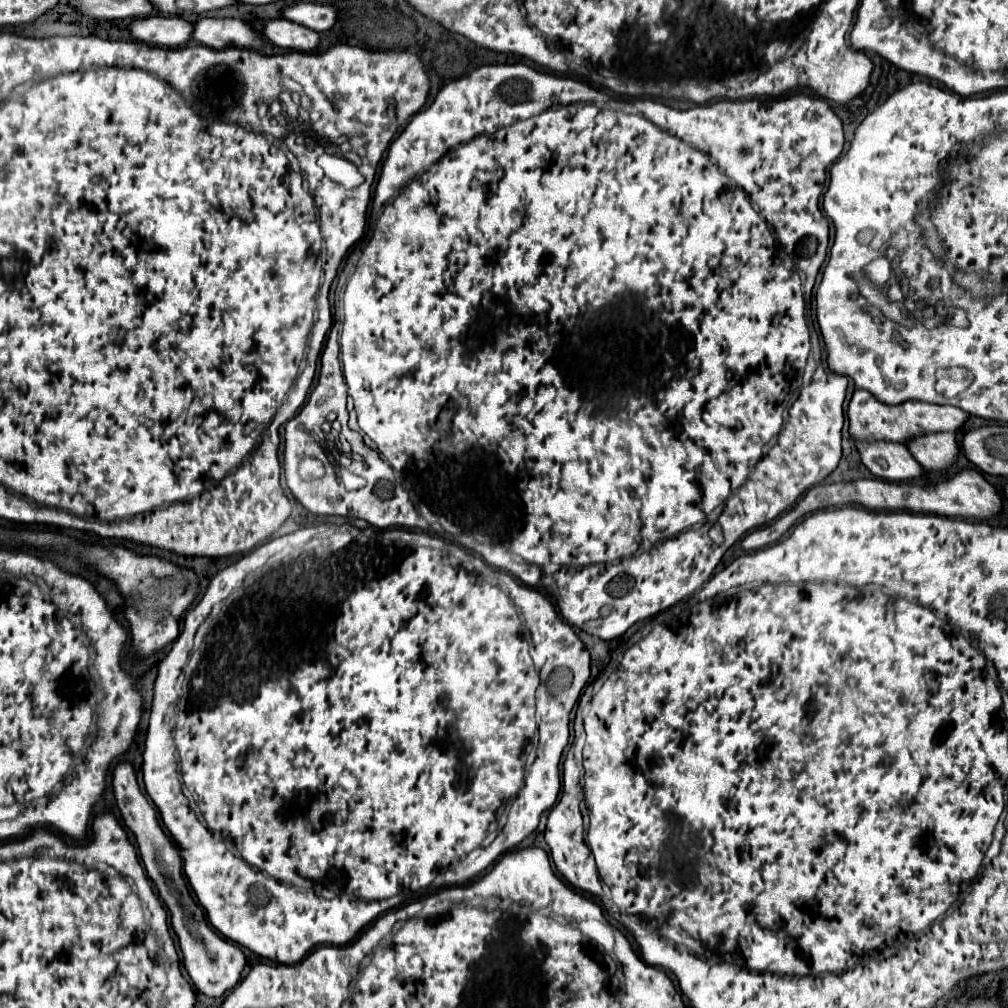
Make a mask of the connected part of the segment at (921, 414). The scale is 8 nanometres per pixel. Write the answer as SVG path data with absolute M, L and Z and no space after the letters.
M854 390L852 400L848 404L848 420L850 420L850 434L858 442L886 440L908 444L910 440L930 432L956 432L968 420L968 414L954 406L928 406L926 402L906 402L898 406L886 406L878 402L870 392Z

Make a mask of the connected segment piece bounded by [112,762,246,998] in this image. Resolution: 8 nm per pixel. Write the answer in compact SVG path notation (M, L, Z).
M118 762L114 766L112 788L114 788L114 796L116 796L116 804L120 808L122 820L136 836L138 852L144 862L146 874L156 884L158 894L170 912L170 924L178 936L178 944L184 954L184 968L188 970L192 984L204 996L220 998L224 992L232 990L240 980L240 974L246 966L246 958L244 958L242 950L236 944L222 938L220 934L216 934L208 926L208 922L202 914L202 908L194 902L190 888L182 876L182 866L180 866L180 860L176 860L174 842L160 828L158 818L156 818L156 810L150 804L150 800L140 792L140 786L136 782L136 770L130 762Z

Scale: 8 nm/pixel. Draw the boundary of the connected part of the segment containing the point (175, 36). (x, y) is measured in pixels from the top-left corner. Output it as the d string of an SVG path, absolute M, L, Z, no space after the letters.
M160 14L138 18L130 26L130 32L136 40L164 48L180 48L188 44L192 40L192 30L194 30L192 22L186 22L178 16L174 18Z

